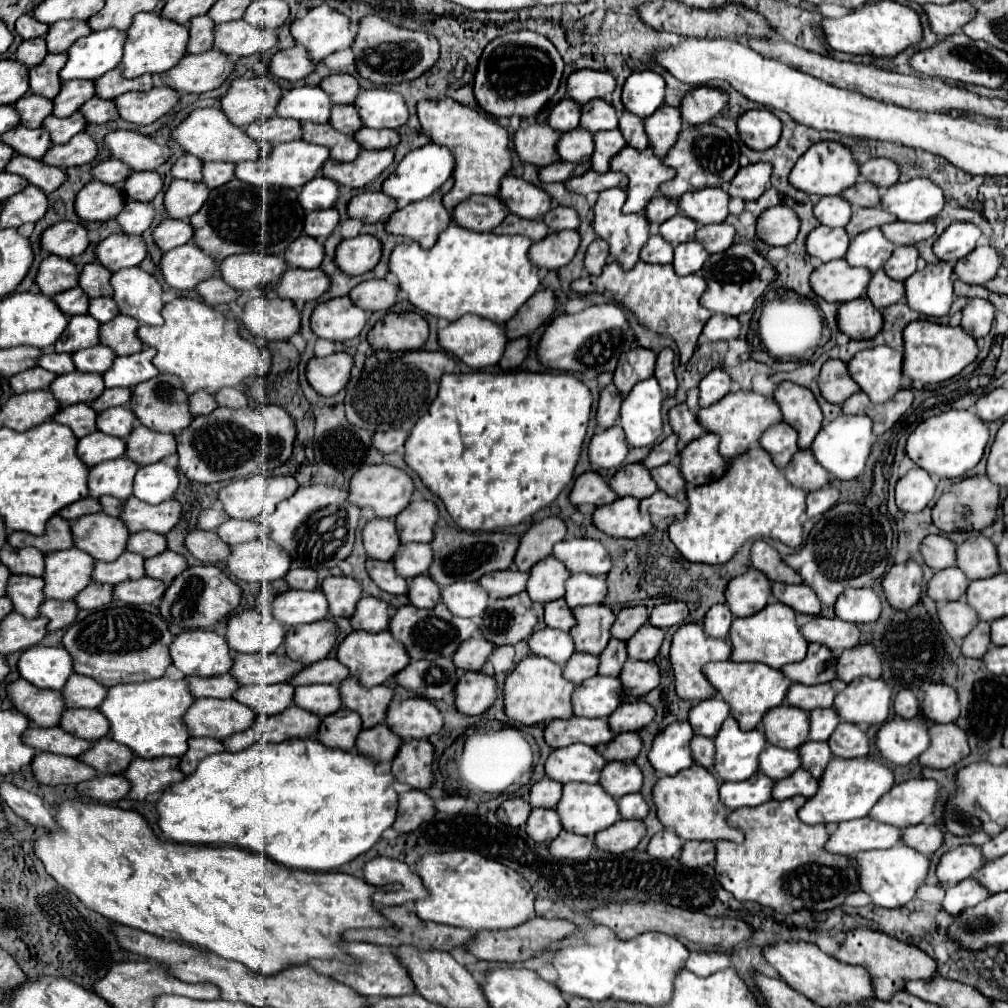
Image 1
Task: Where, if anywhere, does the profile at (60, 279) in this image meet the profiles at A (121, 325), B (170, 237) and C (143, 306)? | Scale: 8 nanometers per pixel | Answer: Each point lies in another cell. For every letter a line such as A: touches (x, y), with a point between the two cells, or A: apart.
A: apart
B: apart
C: apart

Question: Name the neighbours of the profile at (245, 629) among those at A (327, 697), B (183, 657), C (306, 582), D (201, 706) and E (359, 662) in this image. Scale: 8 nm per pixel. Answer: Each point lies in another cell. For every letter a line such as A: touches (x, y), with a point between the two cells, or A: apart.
A: apart
B: touches (227, 644)
C: apart
D: apart
E: apart

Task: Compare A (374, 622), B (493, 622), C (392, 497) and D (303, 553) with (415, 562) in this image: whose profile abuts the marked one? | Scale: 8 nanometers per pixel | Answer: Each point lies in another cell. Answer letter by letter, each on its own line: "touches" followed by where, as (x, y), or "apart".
A: apart
B: apart
C: apart
D: apart

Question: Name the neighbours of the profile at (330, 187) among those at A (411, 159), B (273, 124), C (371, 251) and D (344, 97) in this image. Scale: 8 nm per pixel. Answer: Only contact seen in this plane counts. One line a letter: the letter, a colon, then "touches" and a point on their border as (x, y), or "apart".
A: apart
B: apart
C: apart
D: apart

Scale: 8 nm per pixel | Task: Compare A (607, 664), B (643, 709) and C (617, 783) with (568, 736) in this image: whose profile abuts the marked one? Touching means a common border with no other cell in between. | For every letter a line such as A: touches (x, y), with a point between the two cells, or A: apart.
A: apart
B: touches (609, 727)
C: apart

